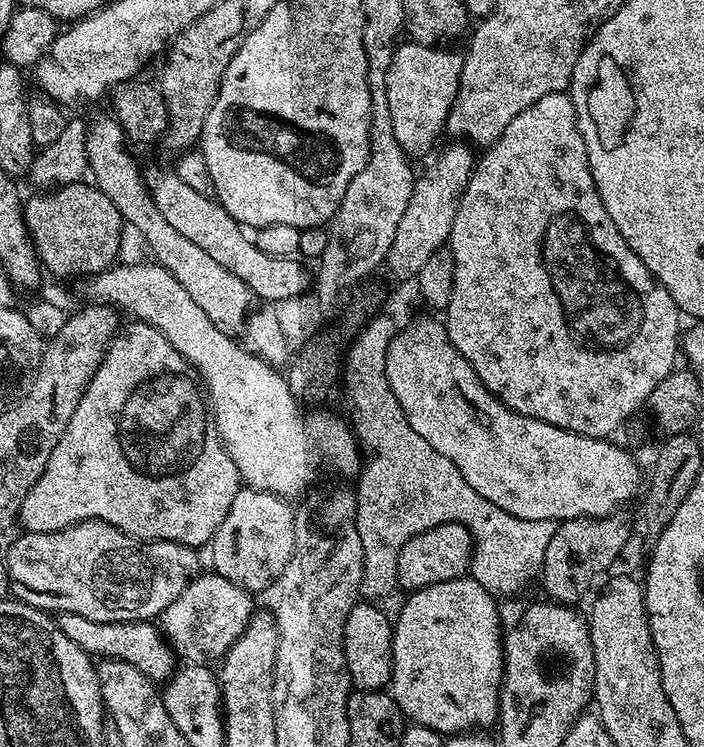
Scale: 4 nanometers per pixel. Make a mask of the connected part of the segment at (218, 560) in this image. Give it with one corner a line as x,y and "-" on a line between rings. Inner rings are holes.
244,486
236,492
223,522
209,541
211,568
215,575
232,581
249,593
263,593
271,587
293,552
295,513
283,497
272,492

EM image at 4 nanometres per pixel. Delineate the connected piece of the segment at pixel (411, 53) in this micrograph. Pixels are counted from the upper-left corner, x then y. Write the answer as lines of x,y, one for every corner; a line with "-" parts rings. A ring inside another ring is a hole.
401,43
393,51
384,82
394,138
405,155
414,158
430,151
432,143
439,138
440,131
445,131
448,115
460,85
464,57
459,51
447,52
444,46
407,43

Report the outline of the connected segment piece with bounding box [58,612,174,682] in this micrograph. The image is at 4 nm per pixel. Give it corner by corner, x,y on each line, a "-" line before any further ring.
61,612
58,623
62,634
66,634
66,638
70,638
70,642
74,642
83,652
95,654
100,658
130,662
130,666
142,670
142,674
149,676
153,682
167,681
174,671
172,647
152,620
119,620
103,624
90,618
82,618
82,614

